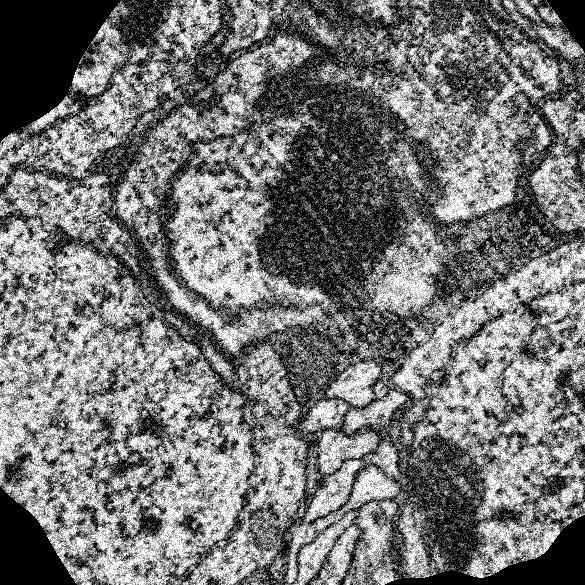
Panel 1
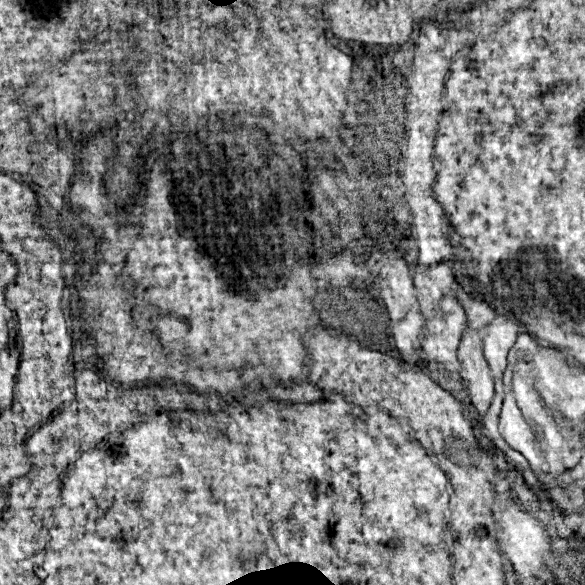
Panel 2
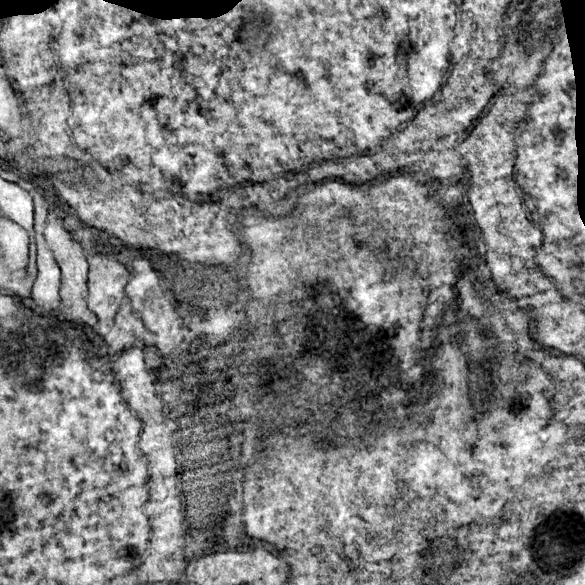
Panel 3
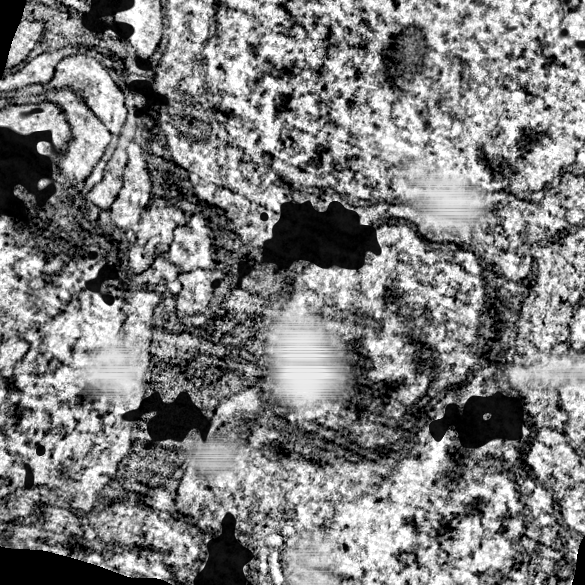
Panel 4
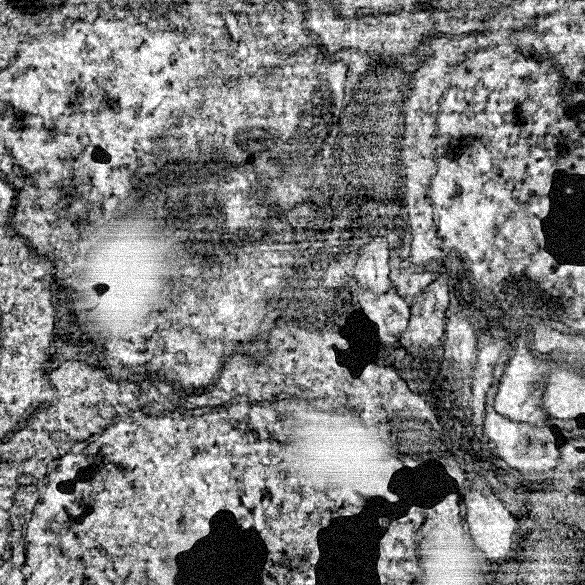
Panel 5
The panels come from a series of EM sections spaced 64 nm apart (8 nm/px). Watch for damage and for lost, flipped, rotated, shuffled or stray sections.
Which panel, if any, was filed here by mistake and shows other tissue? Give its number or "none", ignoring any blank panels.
none

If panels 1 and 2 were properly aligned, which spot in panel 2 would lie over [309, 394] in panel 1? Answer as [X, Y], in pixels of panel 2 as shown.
[384, 339]

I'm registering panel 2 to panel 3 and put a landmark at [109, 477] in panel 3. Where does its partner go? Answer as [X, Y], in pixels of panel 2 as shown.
[476, 140]

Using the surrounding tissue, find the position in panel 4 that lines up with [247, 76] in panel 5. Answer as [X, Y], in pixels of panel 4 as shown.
[273, 515]

